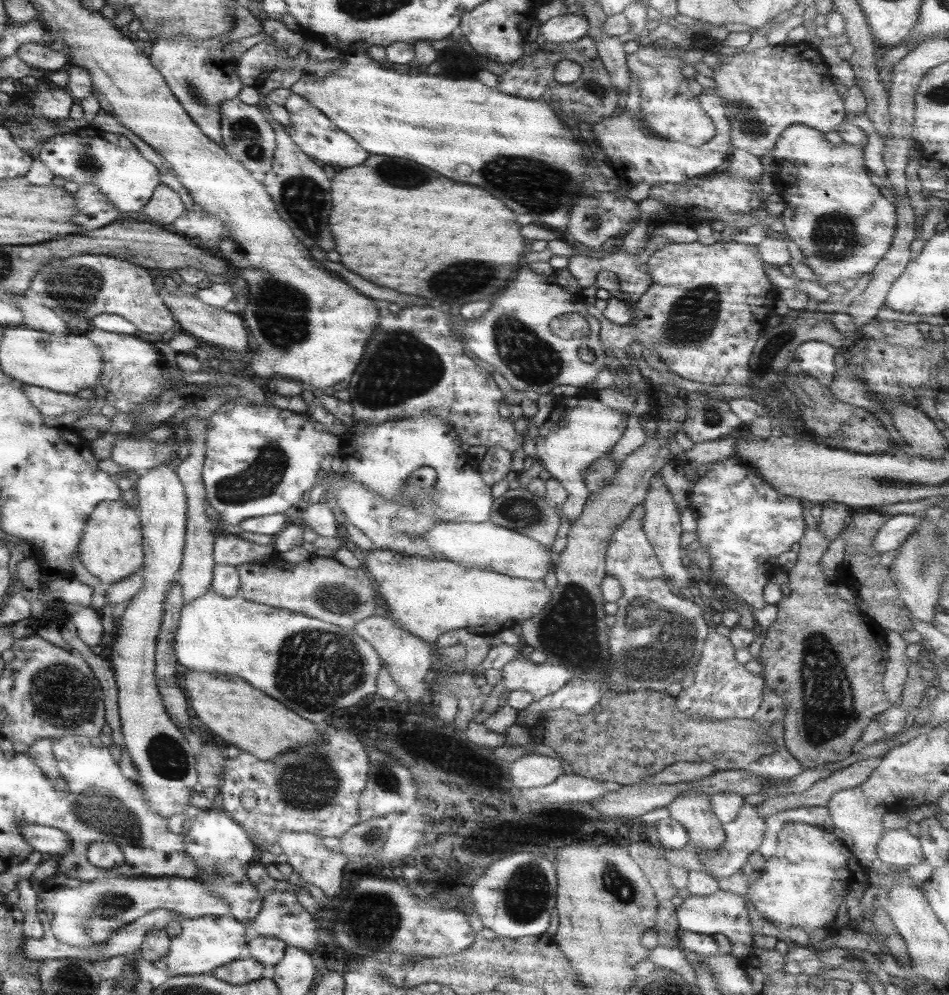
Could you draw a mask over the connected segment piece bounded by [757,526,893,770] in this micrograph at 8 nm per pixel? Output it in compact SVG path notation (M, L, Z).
M806 526L798 544L795 562L787 573L789 595L782 596L775 604L776 618L765 629L757 660L763 665L759 675L765 690L777 693L785 705L783 746L803 770L811 770L849 756L863 729L893 703L885 697L882 685L887 664L886 633L869 621L859 606L841 600L836 591L837 583L823 573L818 562L829 542L816 529Z

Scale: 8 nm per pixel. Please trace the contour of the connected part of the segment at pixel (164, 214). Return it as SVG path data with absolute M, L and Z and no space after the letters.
M159 183L153 190L152 196L143 205L140 214L145 214L151 222L169 224L181 216L185 206L178 194L170 190L166 185Z

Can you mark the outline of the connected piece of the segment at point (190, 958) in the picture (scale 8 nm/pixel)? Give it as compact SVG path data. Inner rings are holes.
M229 916L181 918L179 923L181 932L170 938L167 955L153 961L152 964L159 971L163 970L168 977L209 974L213 969L241 959L246 954L246 942L249 935L244 924Z

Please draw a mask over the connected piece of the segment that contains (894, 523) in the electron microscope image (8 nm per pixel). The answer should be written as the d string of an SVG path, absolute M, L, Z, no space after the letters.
M915 514L891 515L885 522L871 543L871 550L879 554L896 550L920 526L919 517Z

